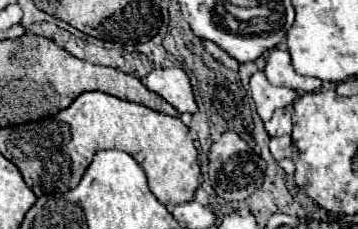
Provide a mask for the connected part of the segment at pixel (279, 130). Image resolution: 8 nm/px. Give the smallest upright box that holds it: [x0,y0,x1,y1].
[266,106,292,136]

